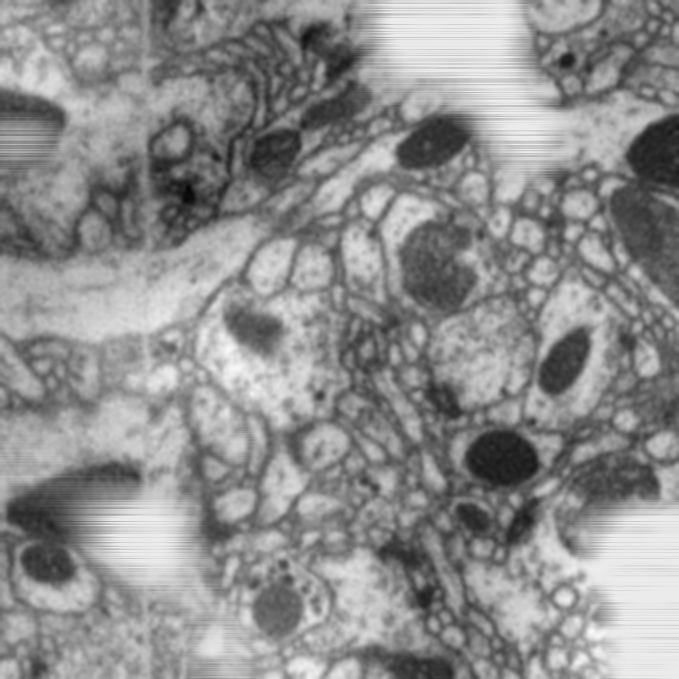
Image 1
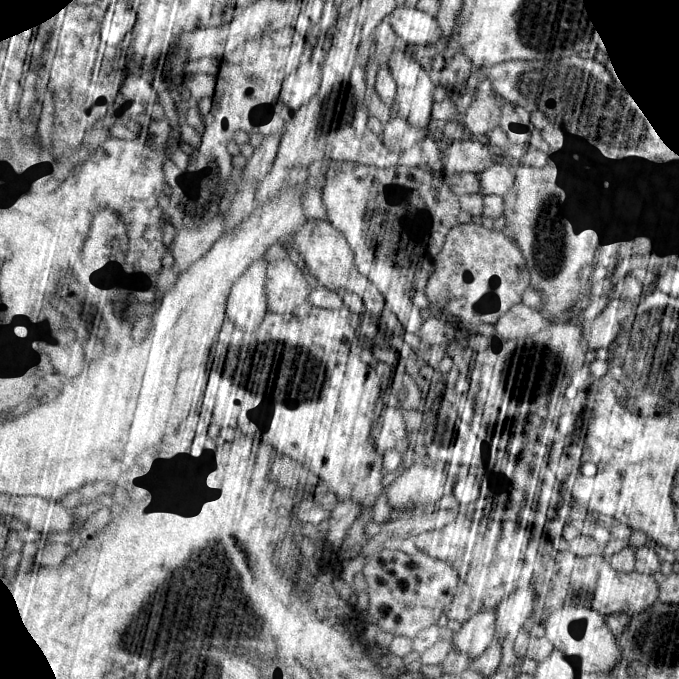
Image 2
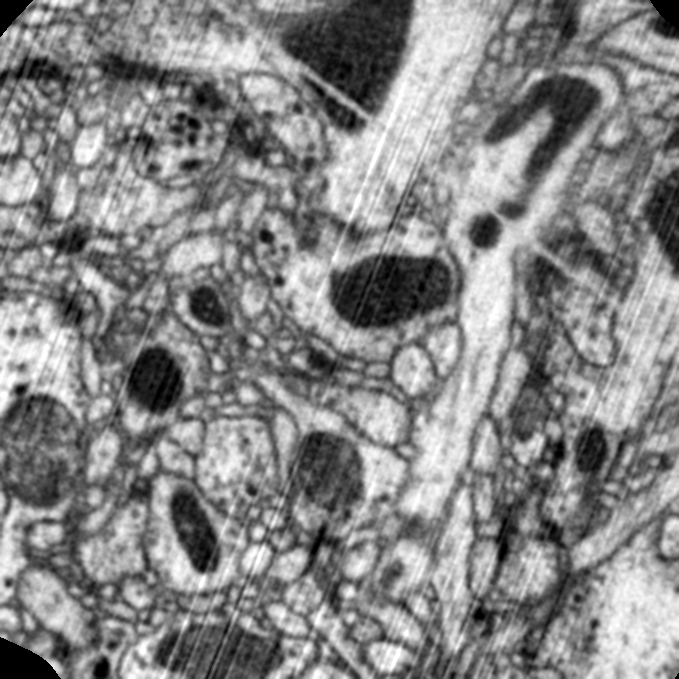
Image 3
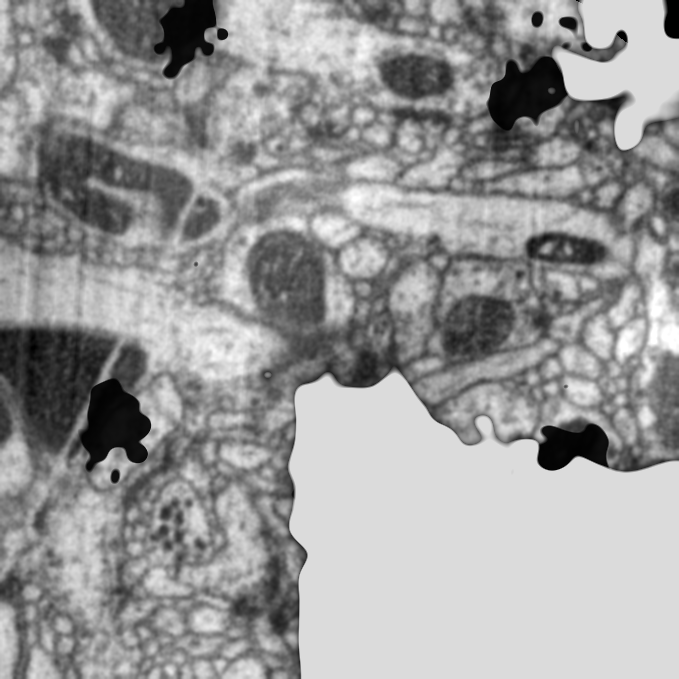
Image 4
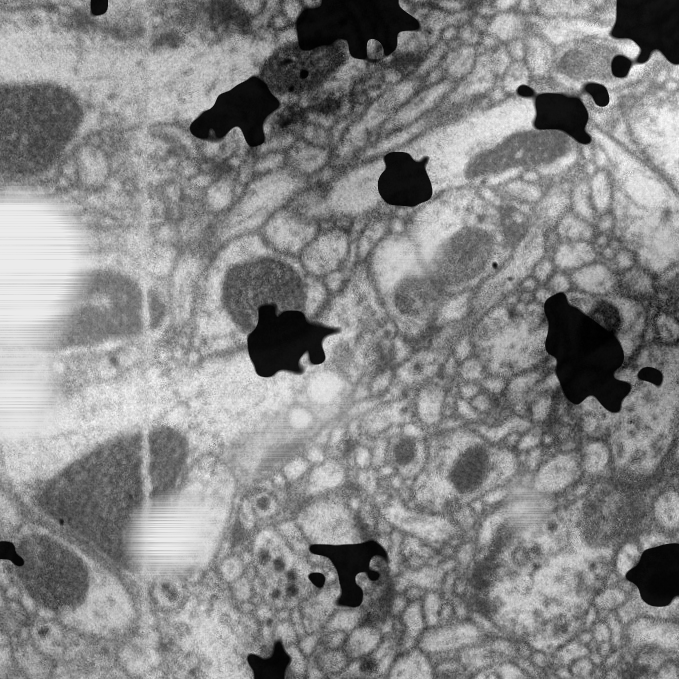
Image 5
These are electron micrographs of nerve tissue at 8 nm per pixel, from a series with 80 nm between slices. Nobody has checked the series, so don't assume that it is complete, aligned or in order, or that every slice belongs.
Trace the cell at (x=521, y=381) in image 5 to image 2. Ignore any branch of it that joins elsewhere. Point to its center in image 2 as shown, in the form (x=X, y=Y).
(x=524, y=321)

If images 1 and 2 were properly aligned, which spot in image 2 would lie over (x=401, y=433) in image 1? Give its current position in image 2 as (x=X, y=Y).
(x=438, y=393)

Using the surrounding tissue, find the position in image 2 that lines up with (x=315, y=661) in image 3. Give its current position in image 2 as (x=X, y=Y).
(x=496, y=57)

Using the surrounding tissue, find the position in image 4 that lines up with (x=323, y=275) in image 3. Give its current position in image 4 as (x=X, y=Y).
(x=279, y=367)

